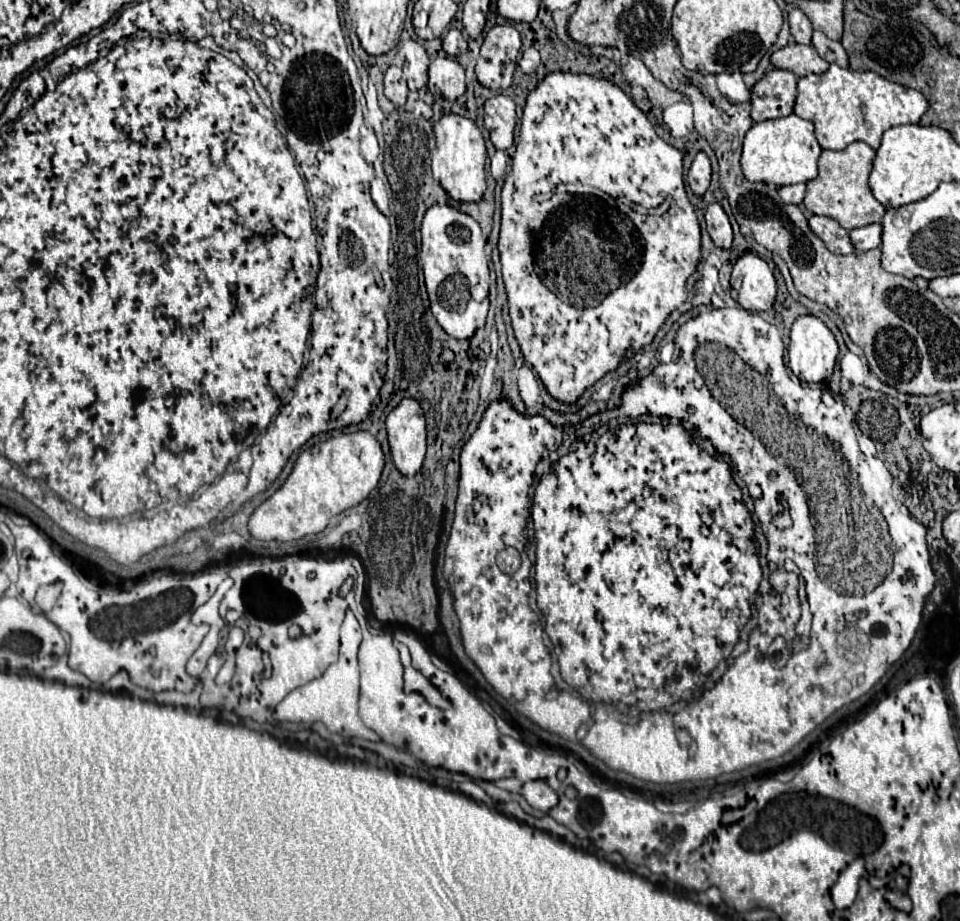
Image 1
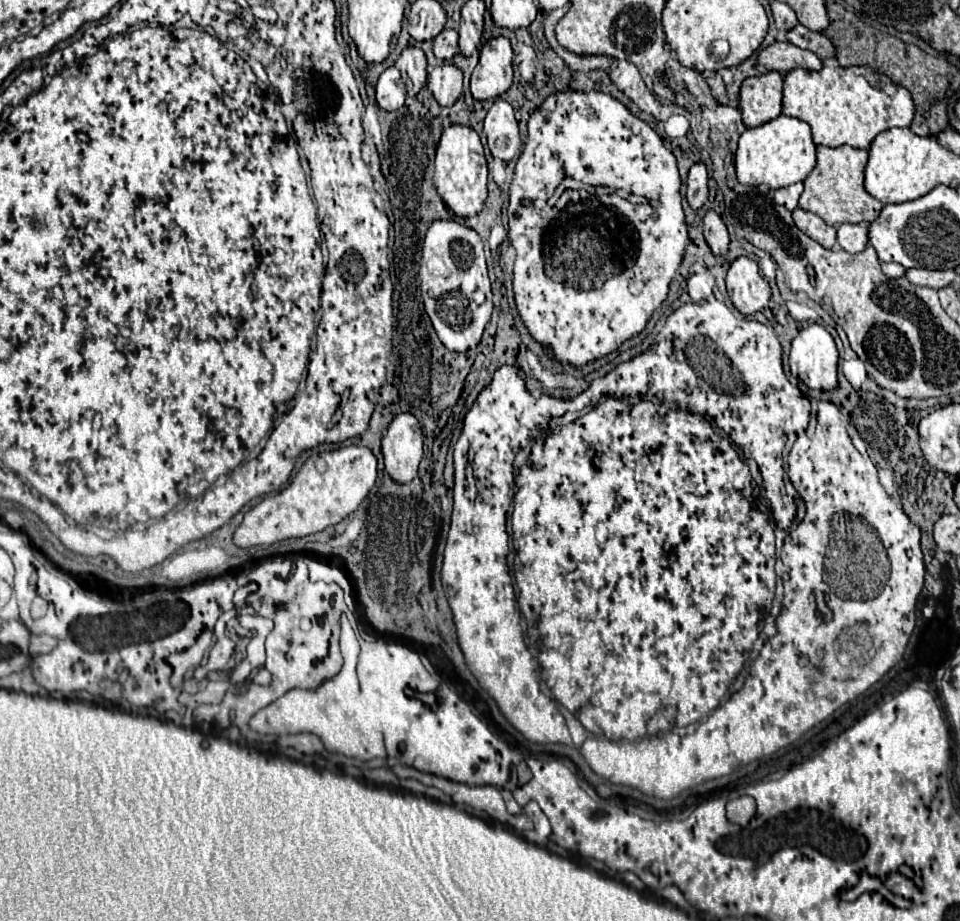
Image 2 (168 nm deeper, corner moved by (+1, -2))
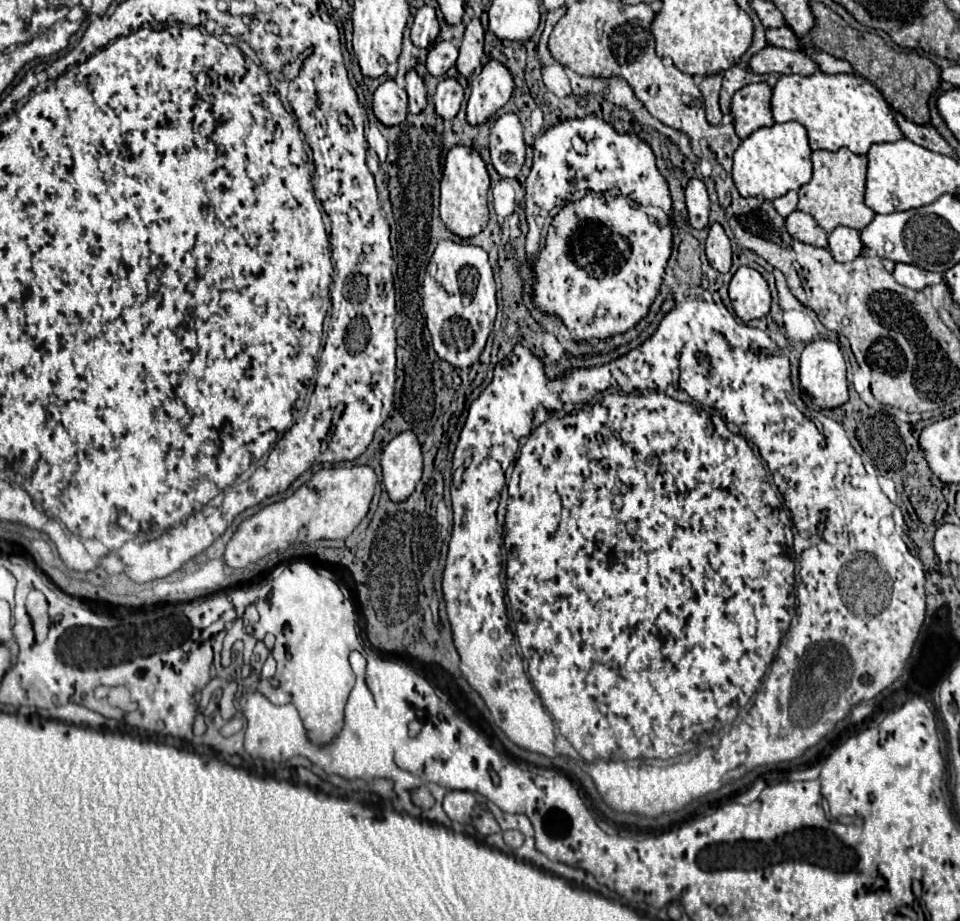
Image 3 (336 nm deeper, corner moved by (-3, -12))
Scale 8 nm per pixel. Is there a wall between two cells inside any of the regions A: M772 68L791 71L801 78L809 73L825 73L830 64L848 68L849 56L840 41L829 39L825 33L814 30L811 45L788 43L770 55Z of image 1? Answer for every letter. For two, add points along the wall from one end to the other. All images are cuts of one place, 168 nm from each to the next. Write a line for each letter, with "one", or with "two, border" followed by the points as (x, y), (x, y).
A: two, border (811, 45), (819, 55), (829, 64)

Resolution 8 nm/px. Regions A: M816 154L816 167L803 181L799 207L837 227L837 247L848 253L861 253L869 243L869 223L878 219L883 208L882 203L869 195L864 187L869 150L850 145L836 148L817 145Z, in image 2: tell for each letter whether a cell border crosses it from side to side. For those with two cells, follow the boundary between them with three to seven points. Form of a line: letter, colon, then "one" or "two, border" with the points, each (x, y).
A: two, border (868, 224), (866, 222), (843, 222), (837, 228)

